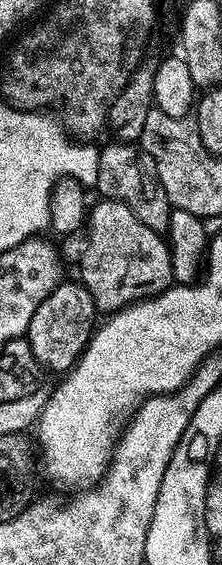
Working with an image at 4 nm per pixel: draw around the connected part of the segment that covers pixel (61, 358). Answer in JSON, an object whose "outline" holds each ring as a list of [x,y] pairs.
{"outline":[[[60,282],[59,286],[53,289],[53,293],[49,293],[49,297],[45,297],[41,305],[37,305],[37,313],[33,313],[33,321],[29,321],[29,329],[25,337],[33,349],[33,357],[37,357],[39,366],[48,372],[70,371],[83,355],[97,326],[95,302],[89,289],[83,286],[82,282],[74,282]]]}

